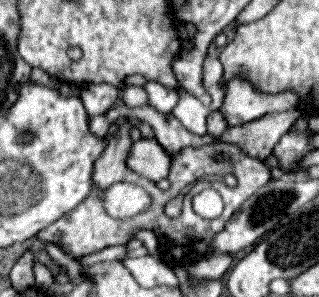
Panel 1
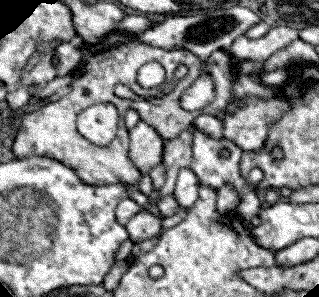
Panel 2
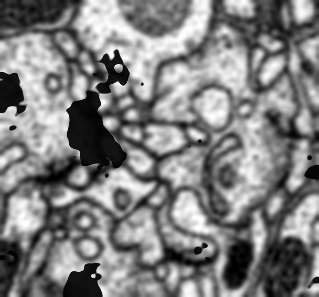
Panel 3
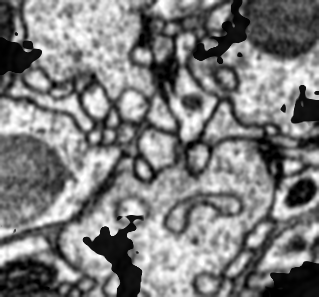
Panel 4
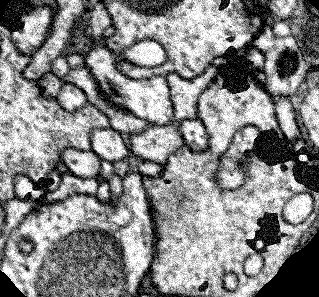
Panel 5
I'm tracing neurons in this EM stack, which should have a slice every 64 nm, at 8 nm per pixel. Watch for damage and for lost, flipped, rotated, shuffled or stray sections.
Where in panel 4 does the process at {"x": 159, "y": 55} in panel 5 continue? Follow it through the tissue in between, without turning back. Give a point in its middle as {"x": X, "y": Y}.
{"x": 227, "y": 77}

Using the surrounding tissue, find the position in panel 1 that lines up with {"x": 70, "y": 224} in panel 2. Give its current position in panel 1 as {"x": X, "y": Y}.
{"x": 51, "y": 152}

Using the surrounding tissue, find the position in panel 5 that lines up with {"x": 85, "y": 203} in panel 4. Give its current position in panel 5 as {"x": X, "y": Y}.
{"x": 148, "y": 243}

